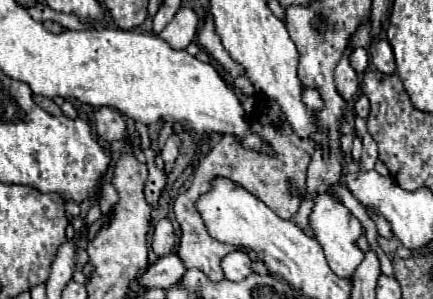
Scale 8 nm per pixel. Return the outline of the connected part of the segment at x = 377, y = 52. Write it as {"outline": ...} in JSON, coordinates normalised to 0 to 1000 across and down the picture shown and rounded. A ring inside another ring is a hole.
{"outline":[[[891,130],[873,137],[864,157],[859,157],[859,217],[882,237],[882,244],[910,244],[915,237],[915,211],[910,211],[910,177],[905,177],[905,157]]]}

